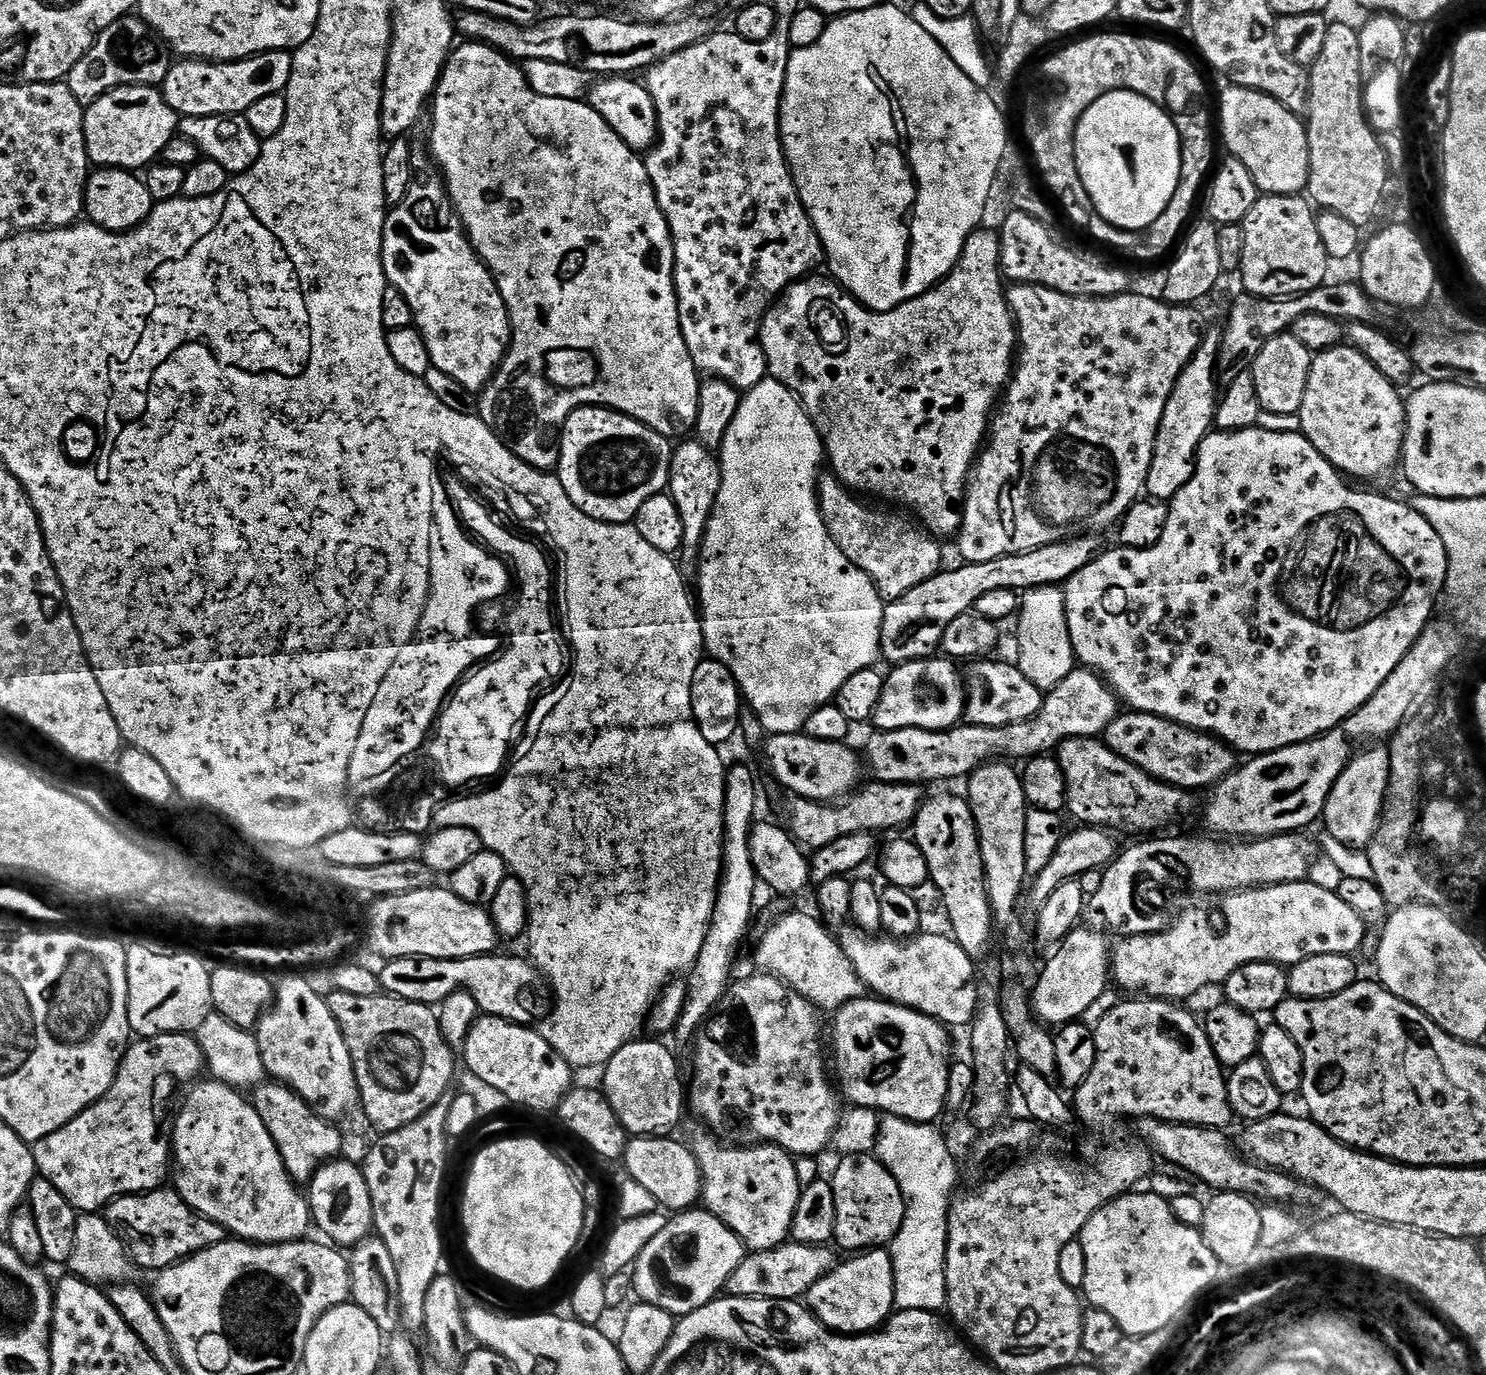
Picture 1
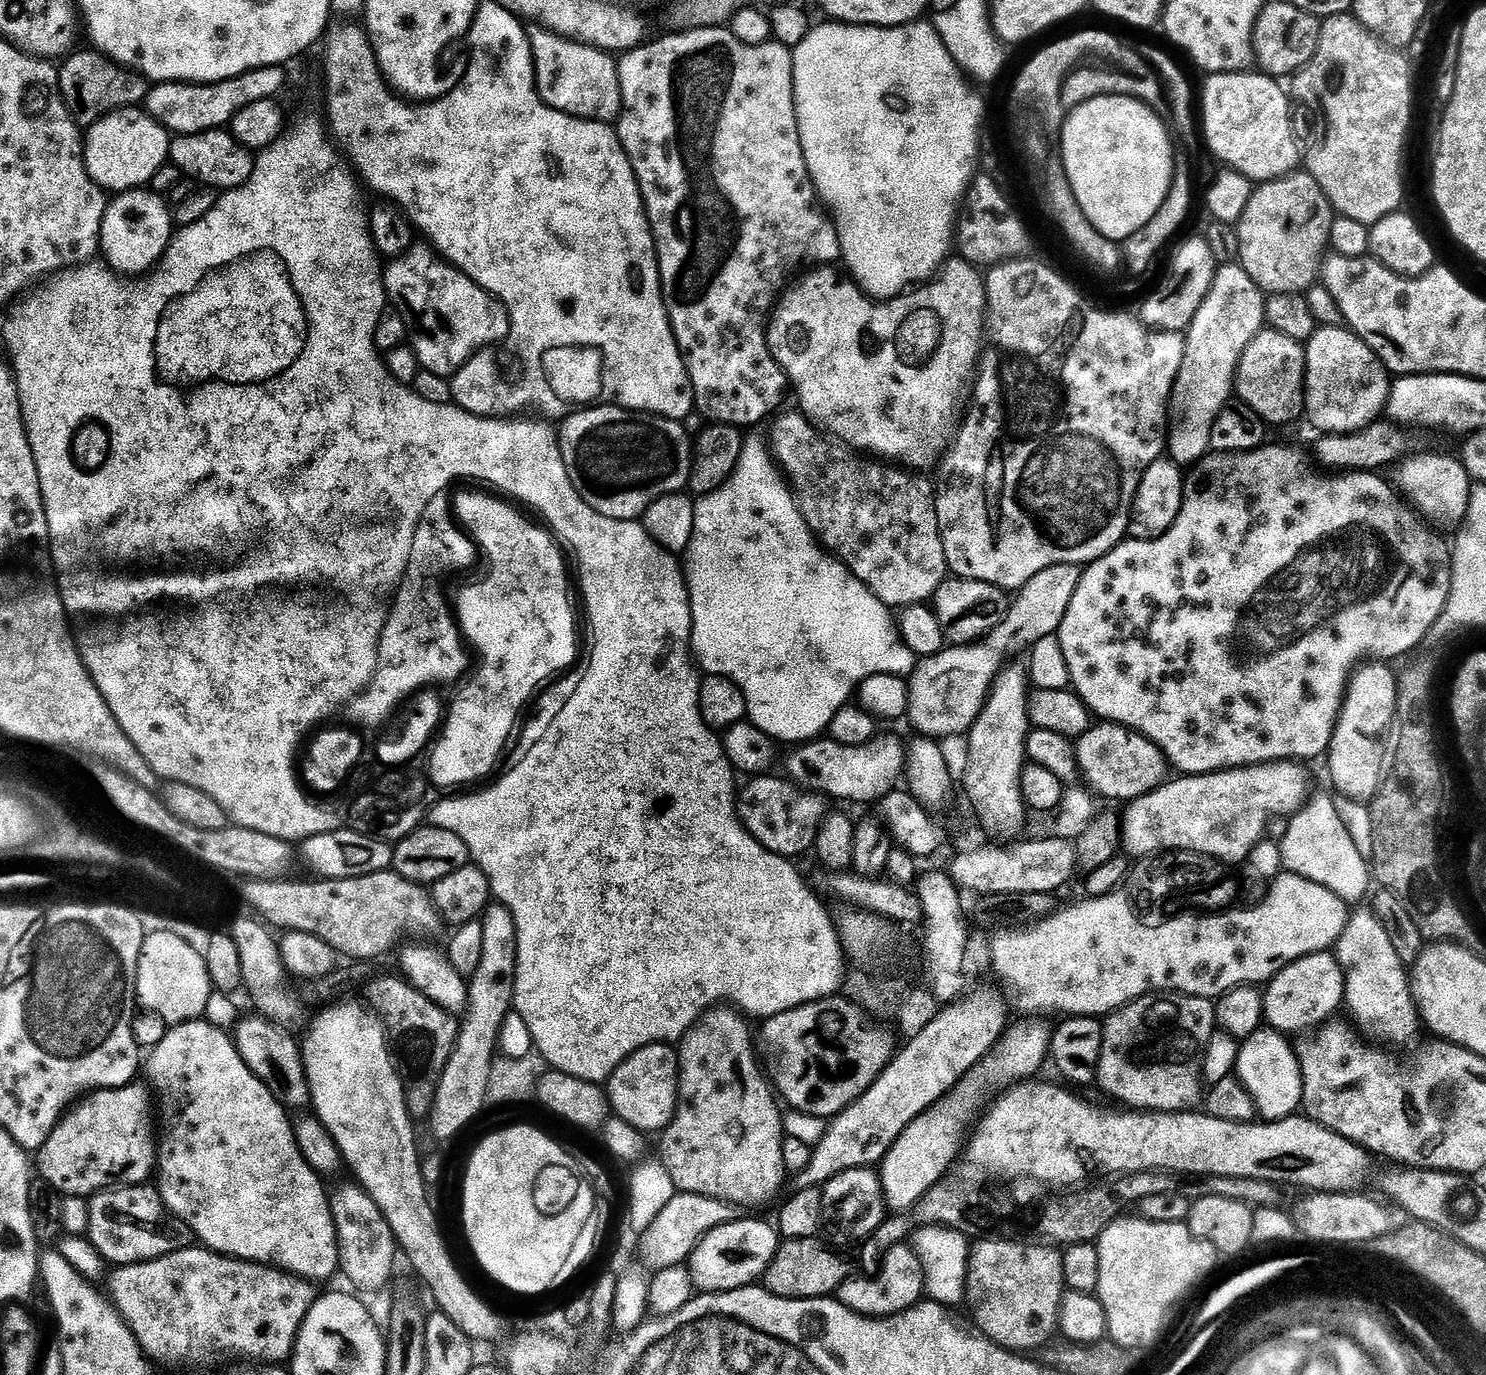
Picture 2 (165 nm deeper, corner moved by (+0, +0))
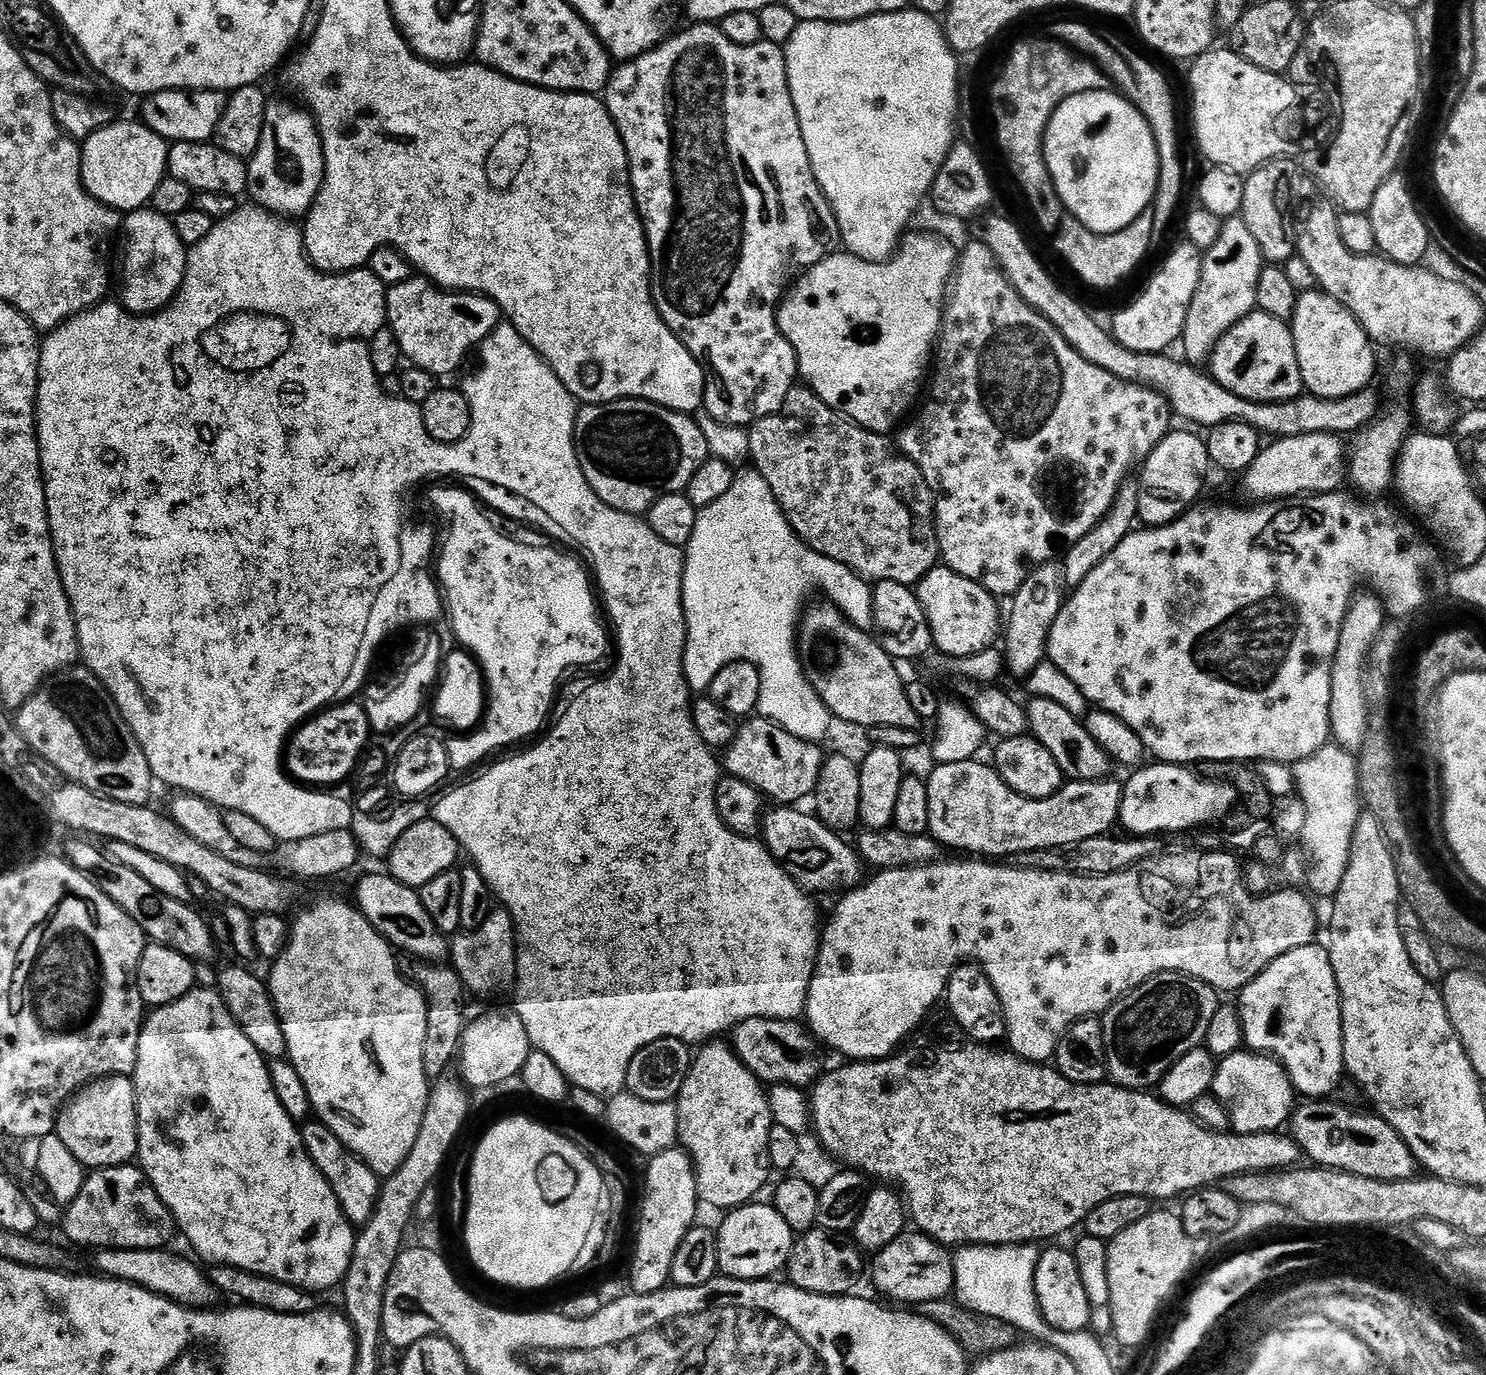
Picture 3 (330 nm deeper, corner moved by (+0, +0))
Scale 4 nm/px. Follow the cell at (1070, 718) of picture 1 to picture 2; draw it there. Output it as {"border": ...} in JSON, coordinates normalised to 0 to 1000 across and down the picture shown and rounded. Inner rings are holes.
{"border":[[[590,535],[584,541],[580,543],[567,543],[559,537],[550,537],[542,540],[535,545],[536,547],[530,553],[530,564],[539,573],[544,576],[550,576],[555,580],[561,579],[563,582],[571,582],[573,585],[587,585],[595,581],[598,576],[604,572],[603,570],[610,561],[610,544],[603,535]]]}

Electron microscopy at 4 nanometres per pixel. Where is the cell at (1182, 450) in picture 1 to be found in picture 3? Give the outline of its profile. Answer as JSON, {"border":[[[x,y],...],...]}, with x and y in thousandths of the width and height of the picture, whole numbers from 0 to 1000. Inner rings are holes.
{"border":[[[836,159],[823,161],[820,176],[809,186],[809,199],[803,220],[798,228],[795,251],[797,256],[803,265],[812,263],[818,250],[830,238],[836,234],[845,224],[845,212],[848,199],[852,194],[847,176],[841,170],[841,164]]]}

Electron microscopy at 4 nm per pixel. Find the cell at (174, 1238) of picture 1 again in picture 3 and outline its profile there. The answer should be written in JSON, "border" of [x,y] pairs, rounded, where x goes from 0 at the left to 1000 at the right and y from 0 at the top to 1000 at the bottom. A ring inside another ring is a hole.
{"border":[[[83,847],[81,849],[65,849],[57,857],[55,867],[50,874],[45,876],[42,884],[43,899],[54,908],[81,908],[82,910],[101,910],[110,908],[117,897],[117,888],[112,877],[108,873],[105,867],[97,857],[94,849]]]}

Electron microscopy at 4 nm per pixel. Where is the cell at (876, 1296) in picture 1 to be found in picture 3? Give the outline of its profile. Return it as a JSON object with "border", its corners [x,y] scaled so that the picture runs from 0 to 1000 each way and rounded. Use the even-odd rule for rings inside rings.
{"border":[[[616,895],[609,895],[604,902],[599,903],[593,911],[589,911],[587,919],[587,934],[603,950],[617,950],[623,947],[635,945],[643,936],[641,914],[639,908],[631,905]]]}

